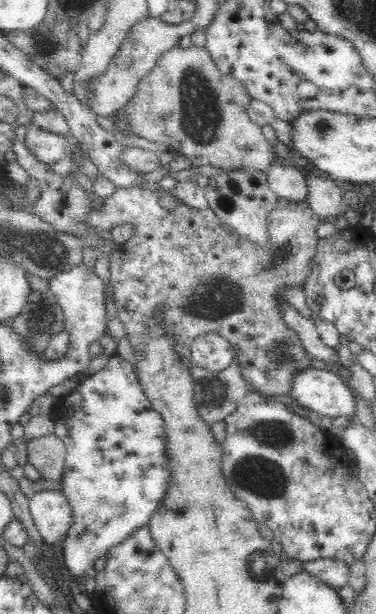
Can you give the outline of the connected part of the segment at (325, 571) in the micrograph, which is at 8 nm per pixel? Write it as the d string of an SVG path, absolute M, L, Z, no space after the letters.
M320 558L308 562L299 562L301 570L313 574L320 582L337 589L348 585L349 566L332 558Z

